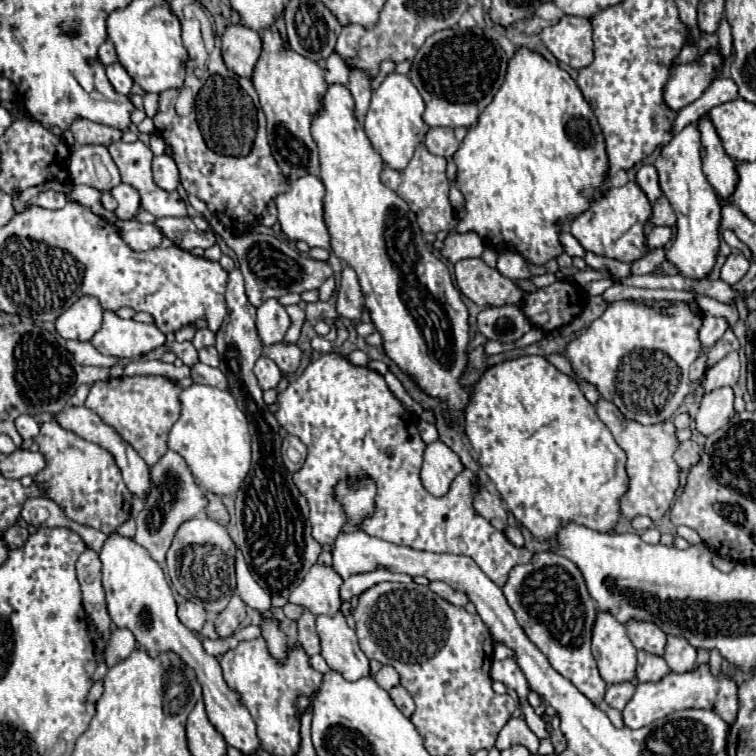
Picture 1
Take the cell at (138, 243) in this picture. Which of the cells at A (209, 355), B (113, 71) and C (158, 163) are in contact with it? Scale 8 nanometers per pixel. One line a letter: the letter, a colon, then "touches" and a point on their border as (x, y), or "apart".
A: apart
B: apart
C: apart

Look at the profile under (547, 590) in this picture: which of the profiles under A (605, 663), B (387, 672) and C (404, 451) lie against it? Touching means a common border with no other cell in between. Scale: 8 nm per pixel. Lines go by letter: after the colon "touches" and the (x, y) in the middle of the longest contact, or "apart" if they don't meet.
A: touches (593, 654)
B: apart
C: touches (514, 567)

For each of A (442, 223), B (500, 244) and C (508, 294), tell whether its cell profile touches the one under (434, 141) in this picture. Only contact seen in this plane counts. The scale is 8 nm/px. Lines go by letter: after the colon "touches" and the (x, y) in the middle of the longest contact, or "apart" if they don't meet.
A: touches (433, 153)
B: touches (455, 152)
C: apart

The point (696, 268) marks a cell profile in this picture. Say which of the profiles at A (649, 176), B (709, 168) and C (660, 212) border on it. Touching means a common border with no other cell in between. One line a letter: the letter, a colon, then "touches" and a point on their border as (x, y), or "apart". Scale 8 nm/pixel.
A: touches (658, 178)
B: touches (701, 164)
C: touches (672, 208)

